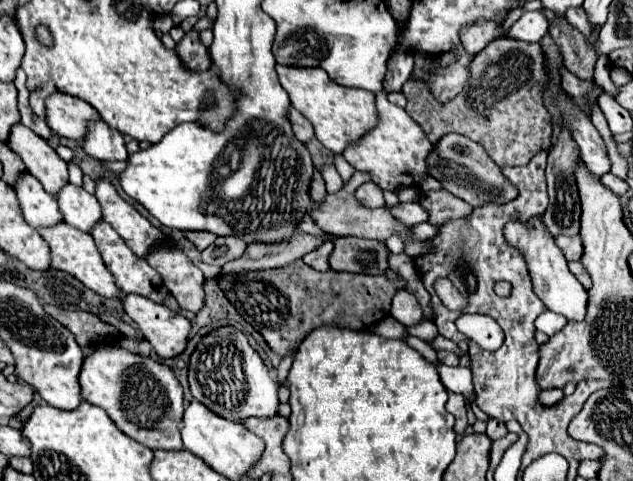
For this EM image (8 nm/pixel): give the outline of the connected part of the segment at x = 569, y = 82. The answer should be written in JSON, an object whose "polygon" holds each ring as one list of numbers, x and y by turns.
{"polygon":[[567,69,561,71,563,75,563,89,573,97,573,95,585,95,585,91,591,91,593,89,593,83,591,81,583,81,583,79,577,79,573,73,569,73]]}

